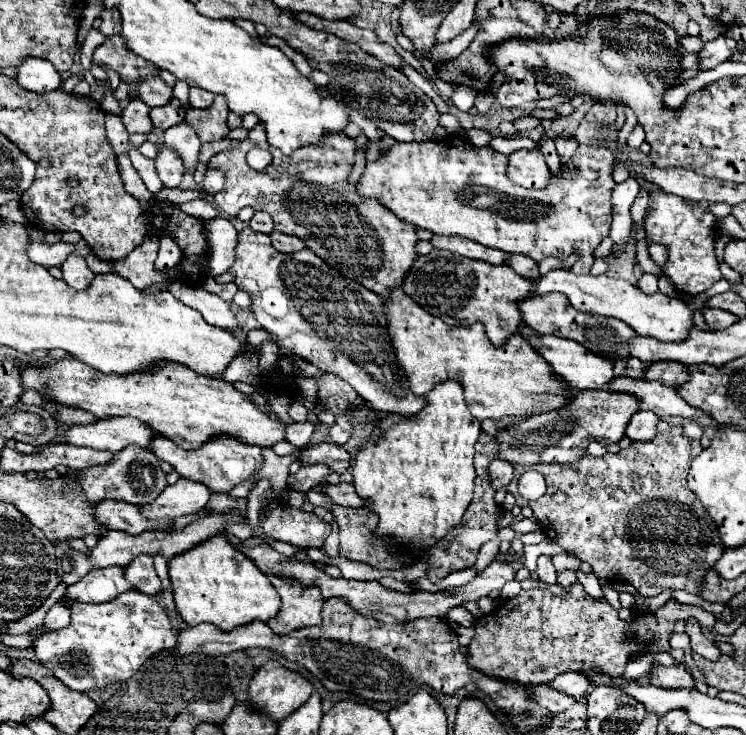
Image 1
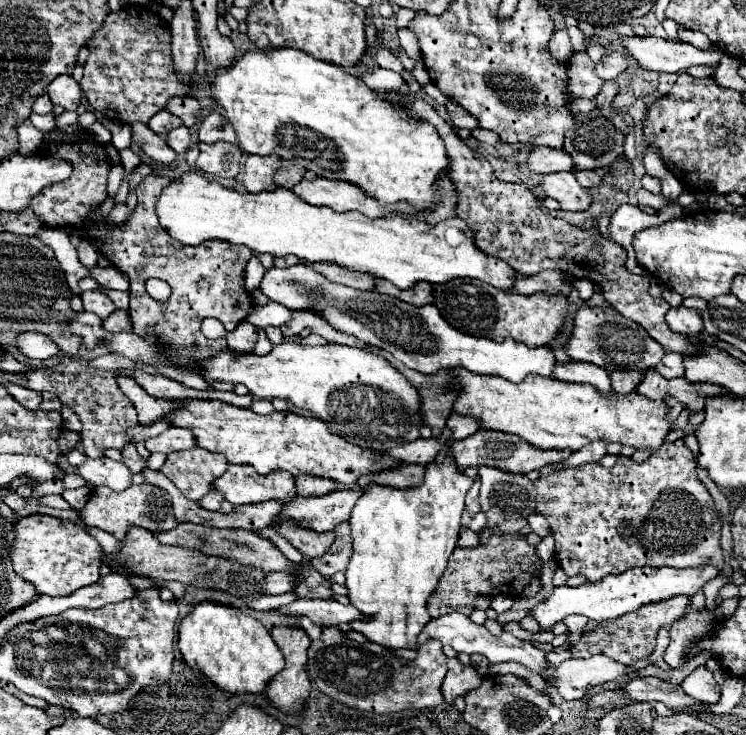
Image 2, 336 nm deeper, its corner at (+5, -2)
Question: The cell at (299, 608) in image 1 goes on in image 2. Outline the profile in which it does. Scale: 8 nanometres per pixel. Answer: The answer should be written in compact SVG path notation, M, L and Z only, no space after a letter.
M275 626L271 630L271 636L273 636L275 644L279 646L279 650L281 650L281 654L285 658L285 668L269 684L267 698L281 712L301 714L301 712L305 712L305 702L307 702L309 690L311 690L311 680L309 680L309 676L305 672L305 666L307 666L307 650L311 646L311 640L309 640L309 636L301 628L289 628L289 626Z

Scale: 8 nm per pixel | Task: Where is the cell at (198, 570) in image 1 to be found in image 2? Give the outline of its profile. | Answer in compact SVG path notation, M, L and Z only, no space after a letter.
M203 602L193 608L193 612L179 626L179 652L187 666L201 670L201 674L221 692L229 694L263 694L269 682L283 670L283 654L271 638L269 630L253 616L245 614L245 610L219 606L211 602Z

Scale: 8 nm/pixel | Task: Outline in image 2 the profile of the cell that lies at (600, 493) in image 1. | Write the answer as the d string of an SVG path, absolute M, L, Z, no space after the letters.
M663 444L657 452L653 452L645 462L637 464L633 462L629 456L619 456L619 460L615 462L613 468L603 468L599 464L583 464L579 468L571 468L571 470L553 470L551 466L541 468L541 478L535 480L535 488L537 488L537 512L543 514L551 526L551 534L555 538L555 558L559 562L559 566L569 574L569 576L577 576L583 574L589 582L597 582L607 574L621 574L629 568L635 566L673 566L673 568L687 568L687 566L715 566L717 570L723 570L723 550L719 552L719 538L721 538L721 520L719 514L713 506L713 500L707 492L707 488L703 486L703 482L697 478L697 470L695 470L695 462L693 462L693 454L685 444Z

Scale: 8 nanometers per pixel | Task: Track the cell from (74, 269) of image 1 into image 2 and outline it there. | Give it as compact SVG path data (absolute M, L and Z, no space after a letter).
M101 290L83 292L83 294L81 294L81 300L83 300L85 310L87 310L87 312L97 314L101 320L105 320L105 318L115 310L113 300L111 300L105 292L101 292Z

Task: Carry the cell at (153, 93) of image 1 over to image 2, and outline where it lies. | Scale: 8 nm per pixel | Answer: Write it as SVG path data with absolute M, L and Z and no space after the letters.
M171 98L167 104L167 110L183 120L187 128L195 126L201 118L201 104L197 98Z

